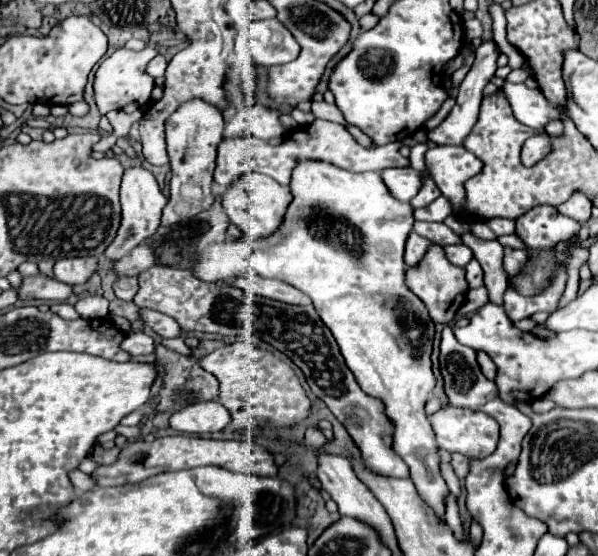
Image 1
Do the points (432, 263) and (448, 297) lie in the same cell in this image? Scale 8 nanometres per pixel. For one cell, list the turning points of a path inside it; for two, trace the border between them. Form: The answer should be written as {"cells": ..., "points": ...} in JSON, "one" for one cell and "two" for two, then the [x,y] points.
{"cells":"one","points":[[449,297]]}

